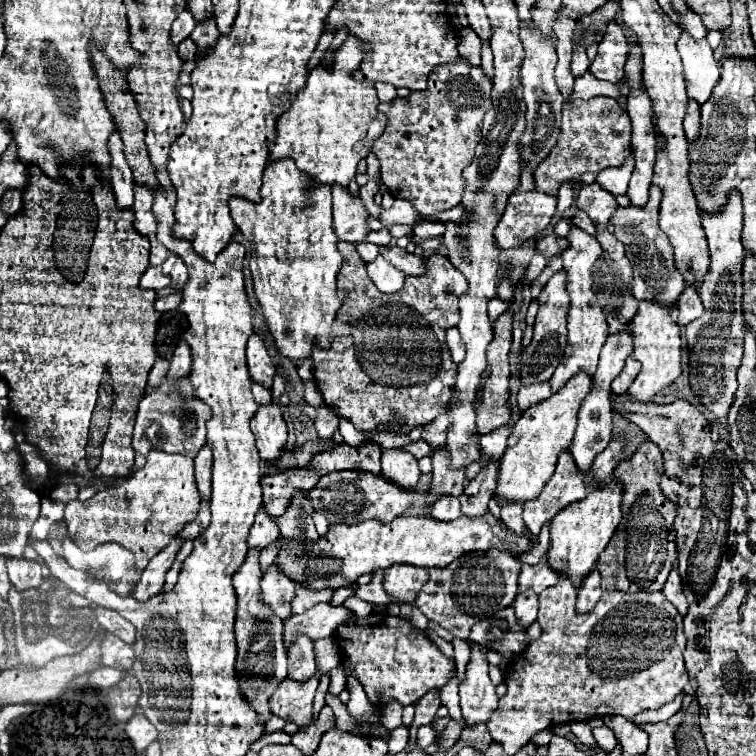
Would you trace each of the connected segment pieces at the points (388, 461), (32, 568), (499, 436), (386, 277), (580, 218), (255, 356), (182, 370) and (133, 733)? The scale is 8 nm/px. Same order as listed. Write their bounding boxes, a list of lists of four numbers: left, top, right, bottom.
[[382,448,420,488],[6,558,42,590],[480,424,512,464],[368,256,406,294],[572,212,596,234],[246,332,276,388],[168,340,192,380],[126,714,158,752]]

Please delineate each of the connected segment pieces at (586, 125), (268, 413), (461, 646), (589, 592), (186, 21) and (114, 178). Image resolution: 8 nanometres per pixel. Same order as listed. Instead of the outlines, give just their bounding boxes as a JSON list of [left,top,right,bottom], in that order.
[[534,96,630,192],[252,404,288,464],[452,638,470,682],[576,570,602,612],[172,8,196,46],[108,128,134,208]]

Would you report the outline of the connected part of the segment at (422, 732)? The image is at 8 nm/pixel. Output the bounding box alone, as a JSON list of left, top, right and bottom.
[418,724,436,748]

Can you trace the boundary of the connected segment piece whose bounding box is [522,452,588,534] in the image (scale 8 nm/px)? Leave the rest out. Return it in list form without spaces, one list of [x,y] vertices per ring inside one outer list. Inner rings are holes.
[[[570,452],[560,454],[556,472],[536,500],[524,502],[524,522],[532,534],[540,534],[544,522],[552,520],[564,506],[582,500],[588,494]]]

